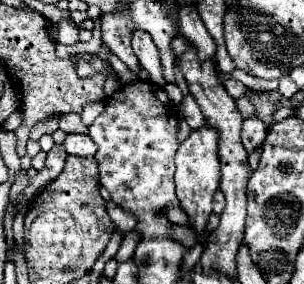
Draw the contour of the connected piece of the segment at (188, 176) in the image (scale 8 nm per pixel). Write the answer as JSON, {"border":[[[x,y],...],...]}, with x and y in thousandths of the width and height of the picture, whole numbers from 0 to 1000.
{"border":[[[661,444],[648,458],[628,458],[622,486],[602,493],[582,521],[576,542],[576,662],[582,662],[582,697],[595,732],[622,754],[622,796],[635,796],[655,817],[655,845],[674,852],[668,810],[694,754],[694,718],[701,718],[701,683],[720,662],[720,627],[727,627],[727,577],[714,556],[714,458],[701,444]]]}

